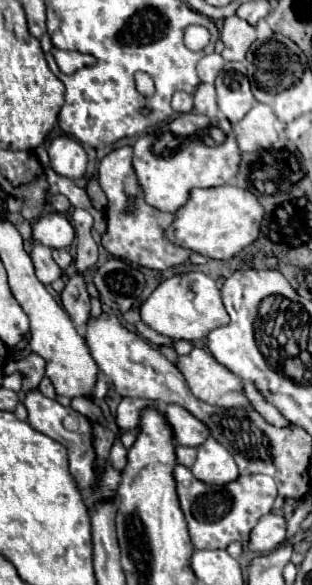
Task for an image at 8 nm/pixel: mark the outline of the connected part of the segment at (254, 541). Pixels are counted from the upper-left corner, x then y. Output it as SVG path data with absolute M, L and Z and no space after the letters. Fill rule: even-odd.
M269 513L253 527L249 537L249 549L257 553L269 553L277 549L285 541L285 537L287 537L285 517Z

